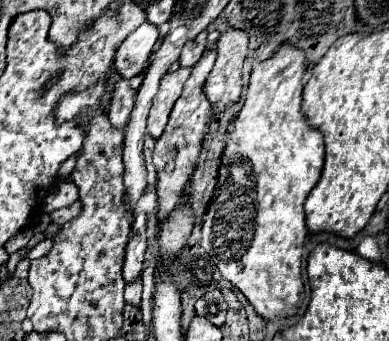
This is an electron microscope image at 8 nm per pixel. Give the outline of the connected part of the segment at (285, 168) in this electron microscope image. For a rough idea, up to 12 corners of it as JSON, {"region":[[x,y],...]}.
{"region":[[304,52],[254,62],[202,248],[262,320],[304,298],[324,168]]}

